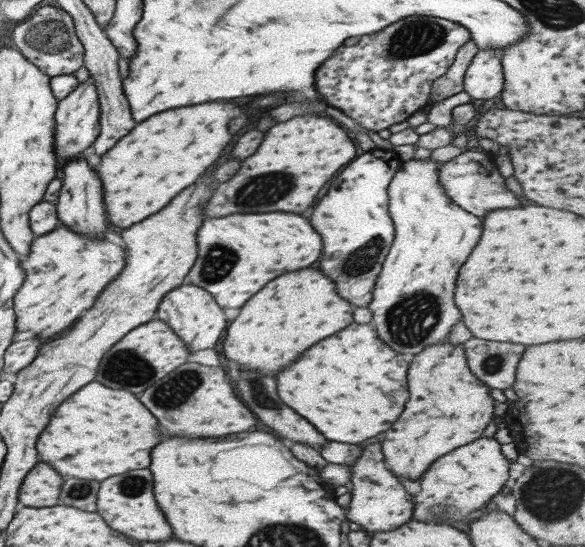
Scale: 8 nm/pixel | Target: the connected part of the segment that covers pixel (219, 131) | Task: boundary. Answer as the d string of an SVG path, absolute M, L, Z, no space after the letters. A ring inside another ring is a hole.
M201 103L201 105L193 105L193 107L181 107L177 111L163 111L161 115L151 115L149 119L137 123L109 151L105 151L99 159L99 163L93 167L101 181L107 221L113 223L113 227L125 230L133 223L139 223L147 215L165 207L171 197L175 197L183 187L191 185L219 157L221 149L229 143L229 135L233 137L241 129L245 119L247 119L245 111L237 105Z

